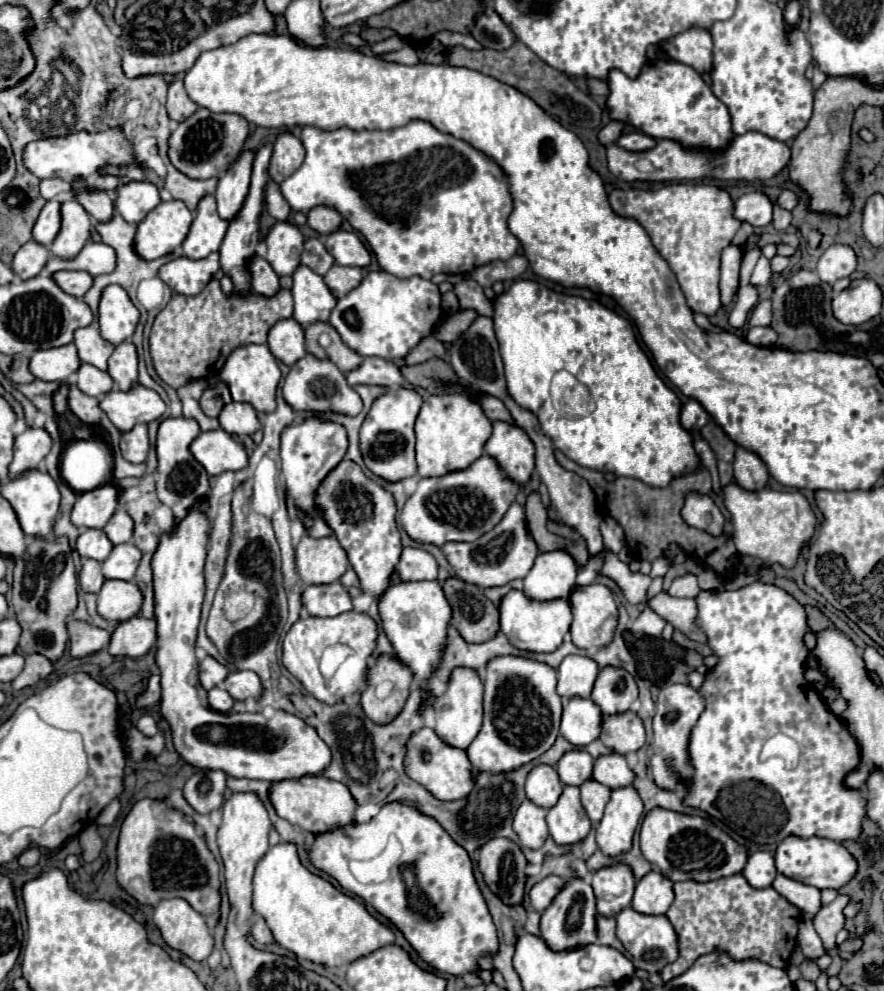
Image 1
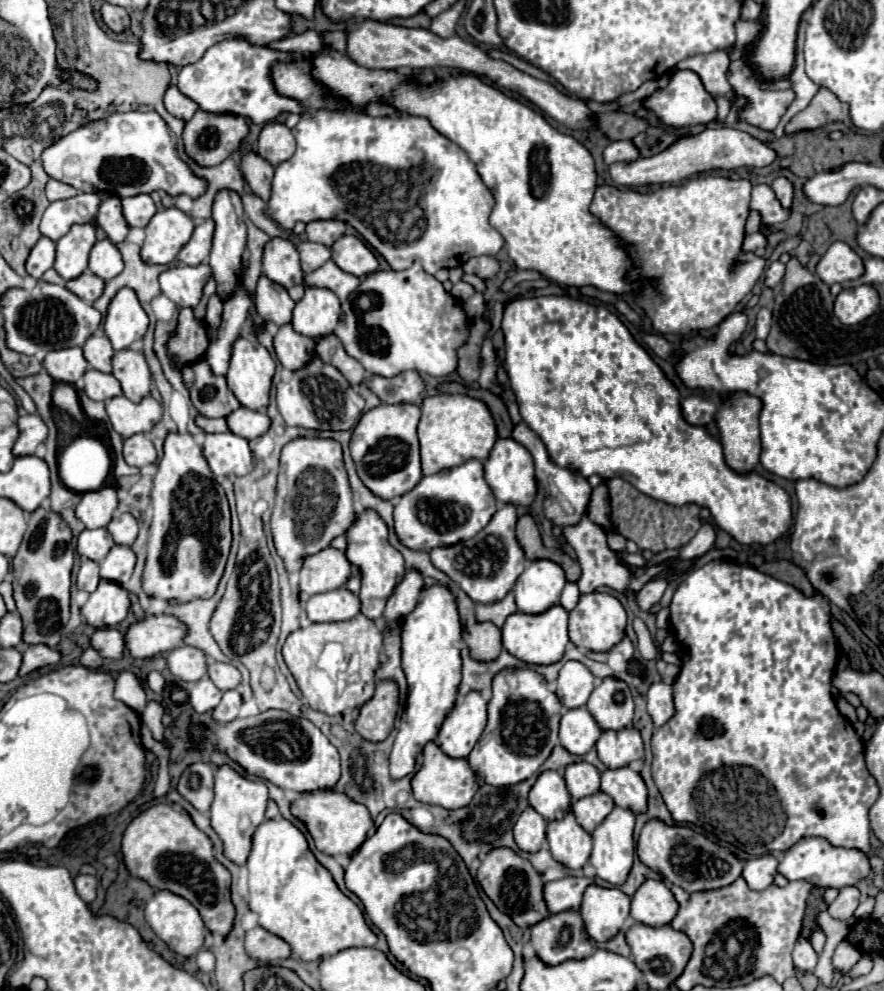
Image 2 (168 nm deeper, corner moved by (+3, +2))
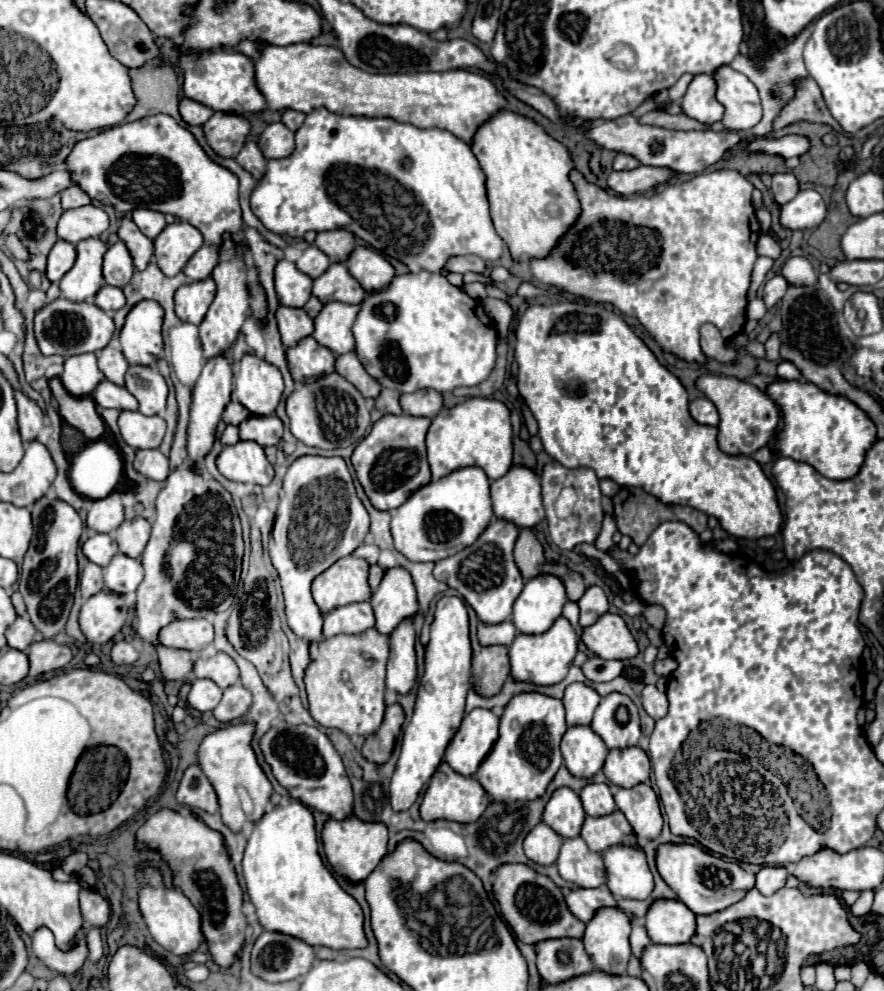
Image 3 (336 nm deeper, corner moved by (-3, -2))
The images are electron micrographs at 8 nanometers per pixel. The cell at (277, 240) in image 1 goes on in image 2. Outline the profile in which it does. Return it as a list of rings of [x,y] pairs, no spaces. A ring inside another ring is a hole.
[[[272,238],[266,244],[262,256],[262,270],[272,282],[284,288],[302,284],[304,280],[304,272],[298,262],[298,250],[290,240],[284,238]]]

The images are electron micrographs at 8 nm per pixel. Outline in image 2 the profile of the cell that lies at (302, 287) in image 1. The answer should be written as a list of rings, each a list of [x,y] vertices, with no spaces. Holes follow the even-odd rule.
[[[306,288],[300,302],[296,302],[292,326],[308,338],[322,338],[334,332],[342,318],[342,306],[334,292],[326,288]]]

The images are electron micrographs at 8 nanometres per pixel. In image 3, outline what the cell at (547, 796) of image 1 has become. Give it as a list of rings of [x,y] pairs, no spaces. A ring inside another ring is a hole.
[[[560,786],[552,792],[550,800],[544,806],[542,820],[562,838],[572,838],[580,834],[584,822],[584,808],[574,790]]]

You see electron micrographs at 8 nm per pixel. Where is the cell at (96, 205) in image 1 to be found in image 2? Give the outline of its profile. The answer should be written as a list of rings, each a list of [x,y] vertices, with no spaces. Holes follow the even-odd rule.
[[[108,196],[108,198],[100,204],[100,210],[98,210],[96,220],[98,220],[100,228],[108,234],[108,238],[110,238],[114,244],[120,244],[120,242],[126,240],[130,226],[128,226],[128,222],[124,220],[120,198]]]

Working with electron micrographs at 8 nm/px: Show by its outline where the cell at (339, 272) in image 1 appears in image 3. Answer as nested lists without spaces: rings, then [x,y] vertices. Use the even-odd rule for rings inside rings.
[[[340,262],[330,264],[330,268],[314,280],[312,294],[324,304],[334,302],[334,300],[344,302],[344,304],[360,304],[366,296],[358,280],[352,278],[346,266]]]

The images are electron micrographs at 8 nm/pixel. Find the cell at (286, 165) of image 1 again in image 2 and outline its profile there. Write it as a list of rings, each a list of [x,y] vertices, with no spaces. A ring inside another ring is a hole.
[[[282,122],[264,124],[258,136],[258,154],[268,160],[272,166],[288,160],[294,154],[294,136]]]

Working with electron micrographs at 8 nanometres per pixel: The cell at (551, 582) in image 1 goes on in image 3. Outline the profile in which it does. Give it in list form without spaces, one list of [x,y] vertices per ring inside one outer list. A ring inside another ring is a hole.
[[[540,574],[540,576],[536,576],[536,578],[532,578],[524,584],[524,590],[522,590],[522,594],[518,596],[518,600],[514,604],[512,620],[518,628],[518,632],[522,632],[522,634],[542,634],[554,624],[554,620],[560,618],[562,606],[566,602],[568,602],[568,596],[566,596],[564,582],[558,576]]]

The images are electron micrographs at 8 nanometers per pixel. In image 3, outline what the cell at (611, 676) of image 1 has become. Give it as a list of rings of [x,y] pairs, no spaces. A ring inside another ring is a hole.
[[[610,692],[598,704],[590,728],[608,748],[636,746],[640,738],[640,716],[636,704],[620,692]]]

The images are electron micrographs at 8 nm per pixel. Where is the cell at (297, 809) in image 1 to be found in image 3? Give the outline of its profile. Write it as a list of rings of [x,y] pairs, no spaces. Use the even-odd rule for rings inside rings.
[[[354,814],[344,820],[328,818],[322,828],[322,844],[324,844],[324,854],[334,872],[348,878],[350,882],[360,882],[372,872],[372,868],[376,868],[376,864],[388,852],[386,850],[388,830],[382,822],[364,822]]]

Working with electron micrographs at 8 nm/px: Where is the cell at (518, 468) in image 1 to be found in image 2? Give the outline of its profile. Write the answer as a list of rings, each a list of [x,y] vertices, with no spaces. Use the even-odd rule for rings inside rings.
[[[512,438],[498,440],[490,458],[484,462],[484,478],[500,506],[514,504],[514,506],[530,506],[536,496],[536,478],[534,478],[534,462],[530,452]]]

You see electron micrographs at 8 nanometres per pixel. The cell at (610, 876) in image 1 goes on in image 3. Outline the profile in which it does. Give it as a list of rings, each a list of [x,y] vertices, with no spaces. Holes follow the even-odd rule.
[[[618,906],[598,908],[592,920],[586,924],[584,946],[598,970],[610,974],[624,974],[630,960],[628,936],[632,922],[628,914]]]

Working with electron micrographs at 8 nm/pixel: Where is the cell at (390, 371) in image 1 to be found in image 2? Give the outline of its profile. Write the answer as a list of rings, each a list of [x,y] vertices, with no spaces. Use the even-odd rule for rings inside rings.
[[[402,372],[394,378],[376,376],[370,390],[386,404],[422,404],[424,380],[416,372]]]

